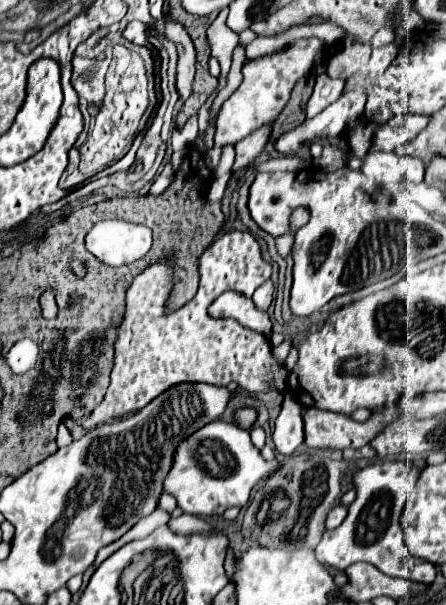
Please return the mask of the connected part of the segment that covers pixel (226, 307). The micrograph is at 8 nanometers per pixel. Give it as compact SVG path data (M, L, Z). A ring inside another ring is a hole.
M223 292L207 310L211 318L233 318L249 330L255 330L263 336L271 334L271 320L267 312L255 308L251 298L245 298L237 292Z

